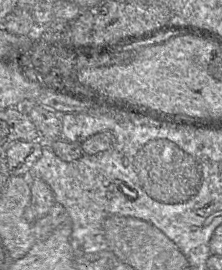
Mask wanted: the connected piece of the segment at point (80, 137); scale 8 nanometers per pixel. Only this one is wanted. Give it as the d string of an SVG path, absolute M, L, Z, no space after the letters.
M106 112L66 113L61 116L61 139L82 144L89 137L103 131L113 131L118 121Z

